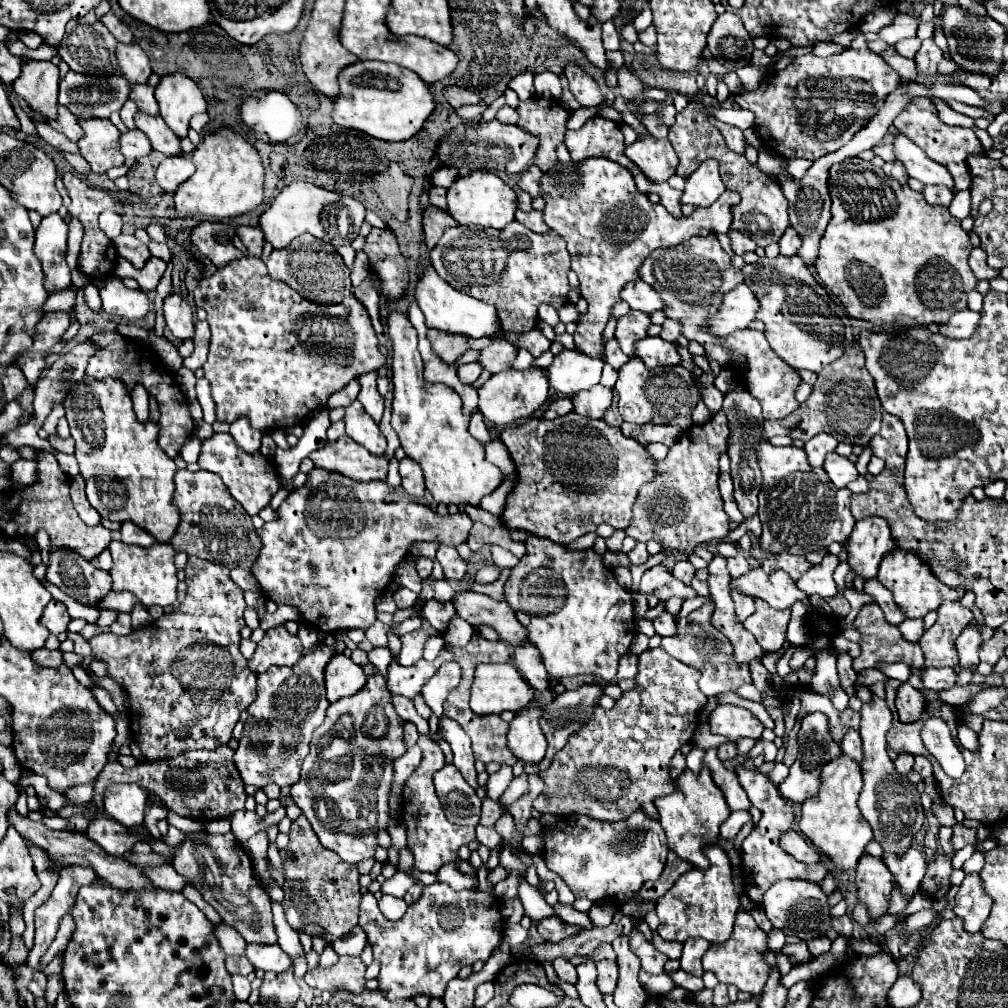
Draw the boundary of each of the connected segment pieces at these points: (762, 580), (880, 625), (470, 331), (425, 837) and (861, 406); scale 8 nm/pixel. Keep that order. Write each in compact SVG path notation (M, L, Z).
M761 567L751 569L748 574L734 578L730 582L730 590L740 590L750 598L766 600L776 610L786 610L796 600L802 600L806 606L810 606L808 596L804 592L794 592L794 586L796 584L783 570L776 570L772 576L768 576Z
M864 604L854 620L854 628L862 634L862 642L860 642L860 656L852 662L852 668L856 672L862 672L866 668L880 668L880 664L890 664L890 662L904 662L908 666L914 668L922 668L924 666L924 656L920 650L920 644L910 644L902 638L898 626L892 626L884 620L884 612L878 604Z
M432 266L426 268L424 276L416 286L416 300L426 316L428 328L436 328L450 334L464 334L468 338L496 338L504 334L504 330L500 328L500 320L496 316L496 308L492 308L492 304L480 302L464 292L456 292L452 286L448 286L448 282L444 282L436 274Z
M420 736L418 746L422 750L422 762L414 770L414 774L406 780L406 786L402 792L402 796L404 796L402 820L408 828L408 850L412 852L414 860L416 860L416 870L438 872L440 866L444 866L448 862L456 862L460 858L458 850L462 846L468 846L472 840L476 840L476 832L472 826L448 824L448 820L442 812L442 806L438 802L438 796L434 792L434 784L432 784L434 772L438 772L446 764L442 748L434 740L430 740L428 736Z
M852 344L852 348L848 348L840 360L834 360L818 372L818 380L812 384L812 394L798 406L796 412L792 412L792 416L782 420L764 420L762 436L764 440L770 440L772 436L784 434L808 442L812 436L826 432L836 436L838 442L866 446L868 440L880 432L882 414L884 408L878 400L874 380L864 366L864 352L858 348L858 344Z

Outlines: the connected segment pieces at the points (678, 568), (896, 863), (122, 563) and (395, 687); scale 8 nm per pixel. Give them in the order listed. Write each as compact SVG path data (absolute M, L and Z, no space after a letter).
M684 560L684 562L676 562L676 566L674 566L674 570L672 570L672 574L674 574L674 578L678 578L678 580L682 580L684 584L690 584L690 580L694 578L694 566L688 562L688 560Z
M910 848L902 858L884 854L882 860L892 872L900 892L904 892L904 898L912 898L918 892L920 880L924 878L924 872L926 872L926 860L922 852L918 852L916 848Z
M110 542L108 546L112 554L112 590L128 590L132 592L138 600L142 600L144 606L172 606L176 604L176 566L174 566L174 548L170 544L158 544L154 542L150 548L140 548L140 546L128 546L124 542Z
M392 660L390 668L388 668L390 692L402 694L402 696L412 700L412 696L420 694L422 686L428 682L428 678L436 670L438 670L436 664L434 662L426 662L426 660L418 660L412 666L400 666L396 660Z

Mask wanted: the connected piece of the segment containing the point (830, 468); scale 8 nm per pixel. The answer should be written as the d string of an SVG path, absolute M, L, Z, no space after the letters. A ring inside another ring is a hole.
M830 452L826 456L824 470L828 472L828 476L830 476L830 480L834 482L836 488L846 488L852 480L856 480L860 476L854 462L850 462L844 456L838 456L836 452Z

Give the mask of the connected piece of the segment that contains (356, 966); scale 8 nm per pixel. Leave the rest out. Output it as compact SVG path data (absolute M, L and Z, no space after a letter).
M340 956L338 964L332 968L316 968L312 972L306 972L304 980L310 988L322 990L322 992L336 992L336 990L348 990L352 994L360 994L364 990L364 972L366 964L356 956Z

